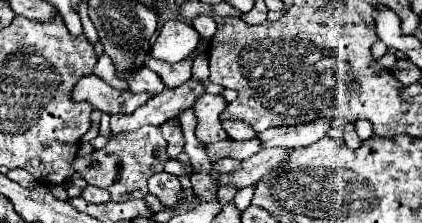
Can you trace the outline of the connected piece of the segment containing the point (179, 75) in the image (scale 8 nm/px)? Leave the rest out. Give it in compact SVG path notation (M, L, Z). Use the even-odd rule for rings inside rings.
M147 53L145 59L147 59L145 61L147 67L153 69L161 77L165 87L175 89L175 87L179 87L179 85L183 85L185 81L191 79L191 59L185 59L185 61L175 63L175 65L167 63L167 61L159 61L159 59L151 57L151 53Z

